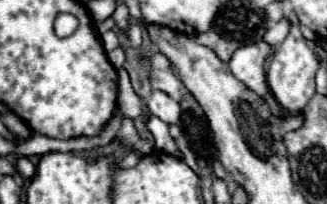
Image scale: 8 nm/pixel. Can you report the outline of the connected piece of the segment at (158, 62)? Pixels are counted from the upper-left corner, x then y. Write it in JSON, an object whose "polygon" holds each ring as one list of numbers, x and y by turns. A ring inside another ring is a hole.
{"polygon":[[162,53,150,55,150,85,152,89,160,89,168,93,172,99,180,101,182,83,176,77,174,69,170,69,170,61]]}

